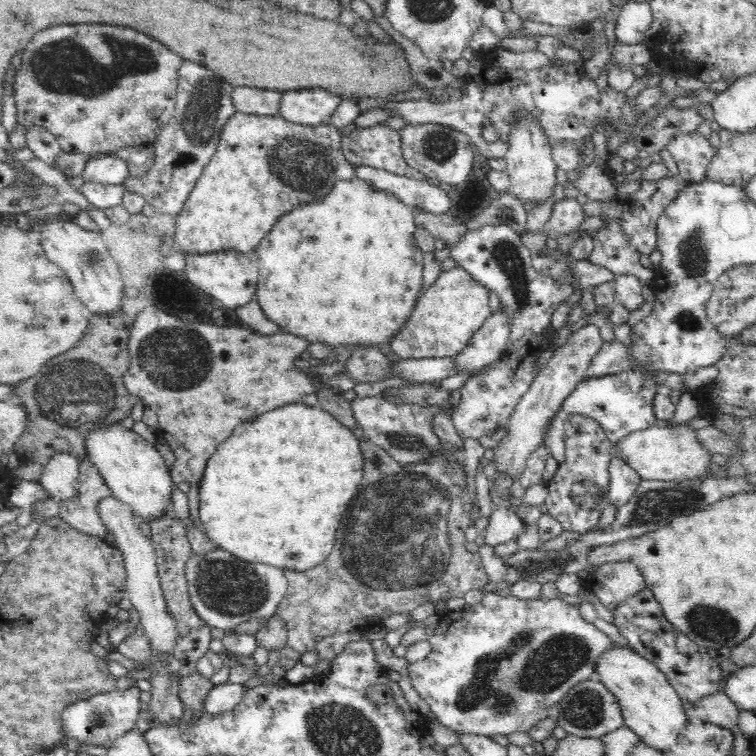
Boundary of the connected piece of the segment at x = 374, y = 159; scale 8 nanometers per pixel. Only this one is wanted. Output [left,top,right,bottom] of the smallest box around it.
[341,124,427,180]

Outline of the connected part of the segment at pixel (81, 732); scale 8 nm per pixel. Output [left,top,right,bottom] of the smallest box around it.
[62,685,141,747]

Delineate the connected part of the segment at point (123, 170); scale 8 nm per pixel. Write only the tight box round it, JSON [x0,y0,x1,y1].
[83,155,129,184]

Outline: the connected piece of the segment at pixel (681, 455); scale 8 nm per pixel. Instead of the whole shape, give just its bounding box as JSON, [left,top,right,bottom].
[609,424,712,481]

